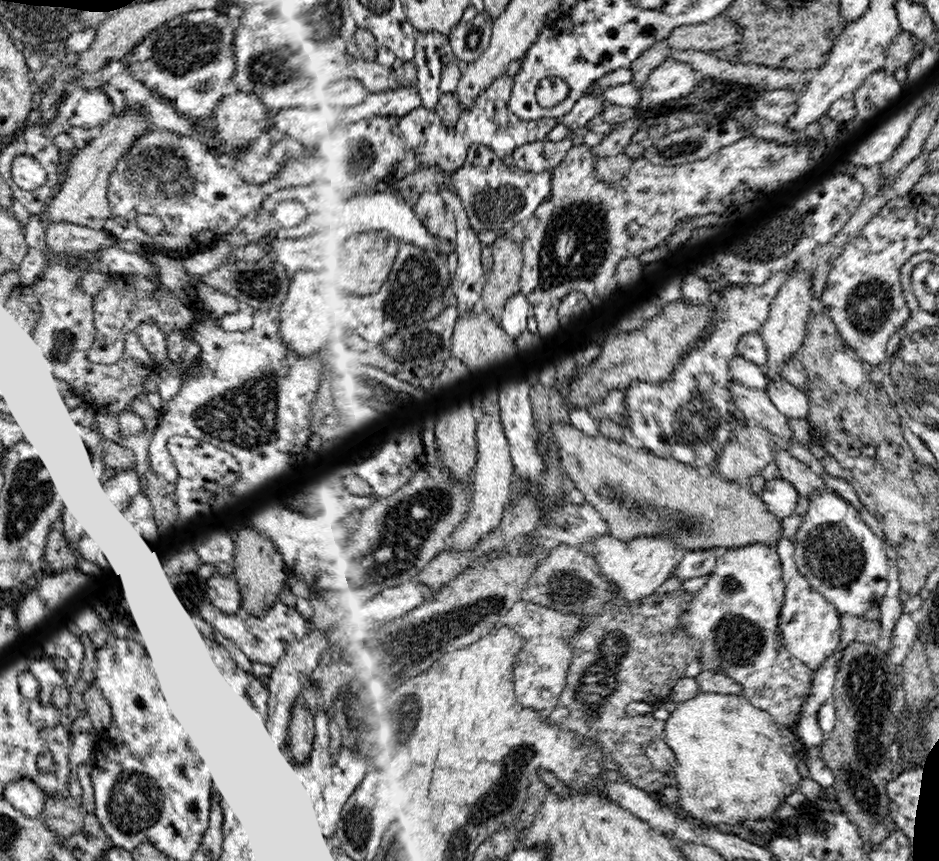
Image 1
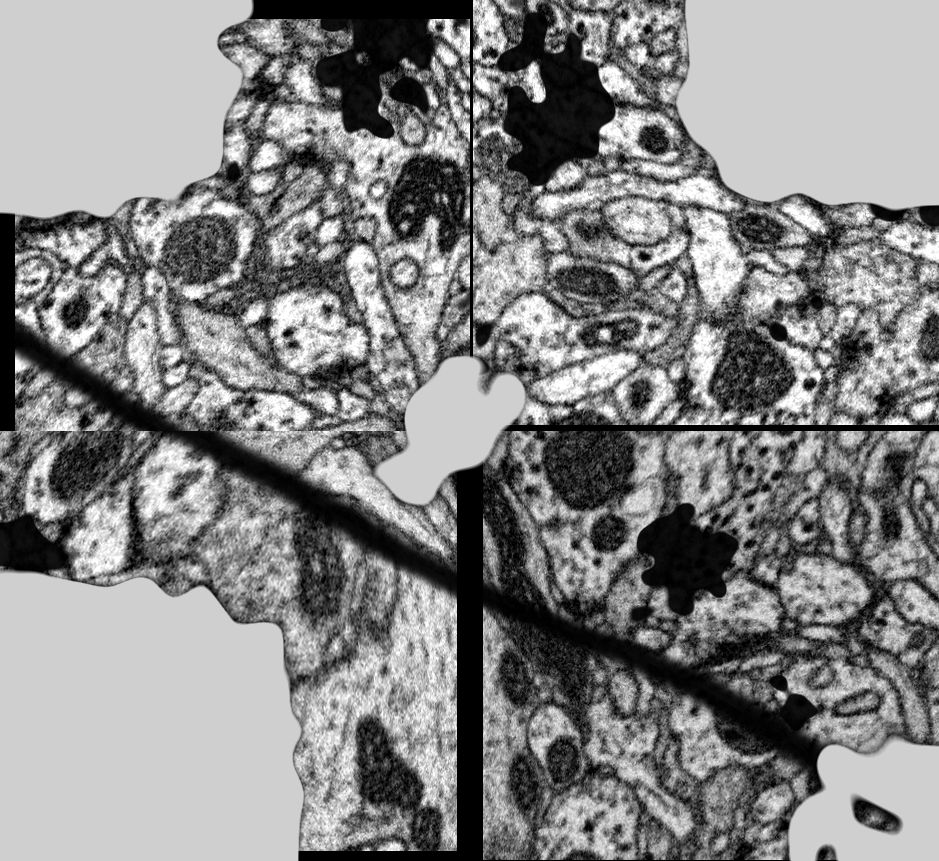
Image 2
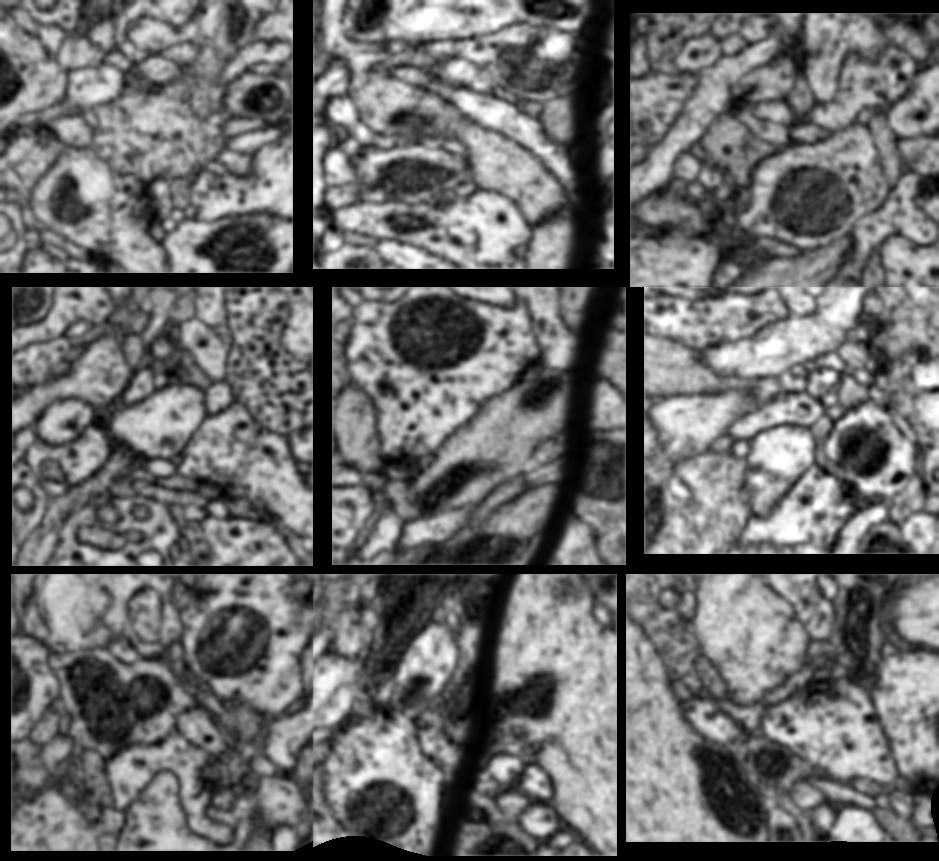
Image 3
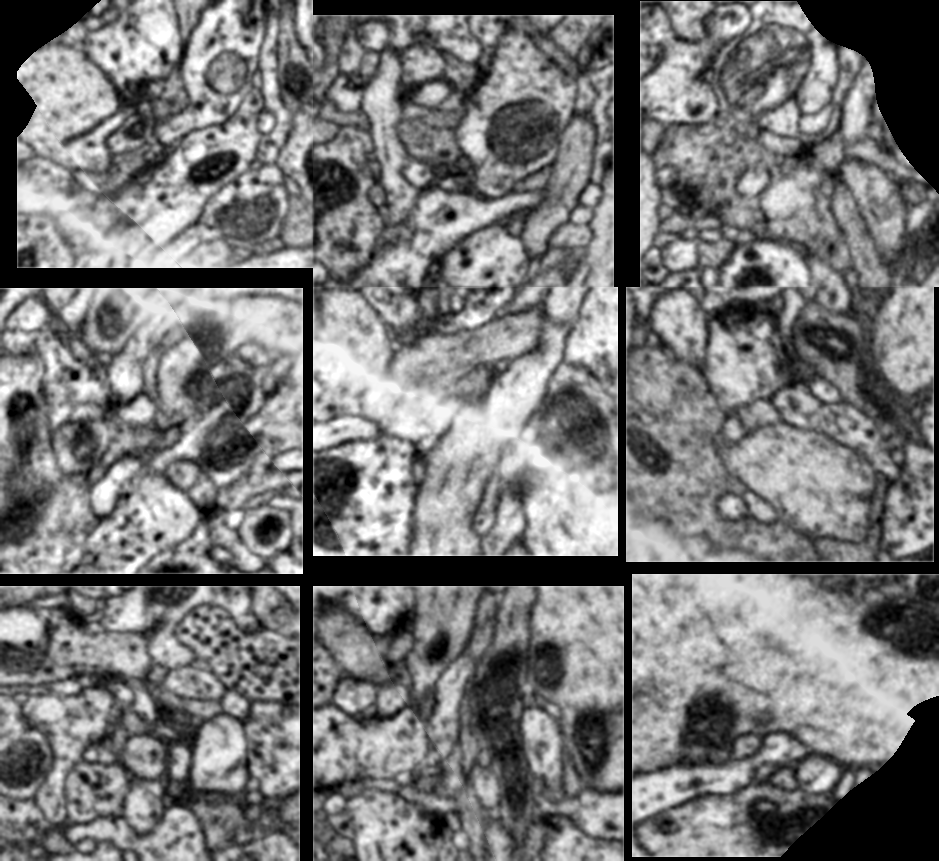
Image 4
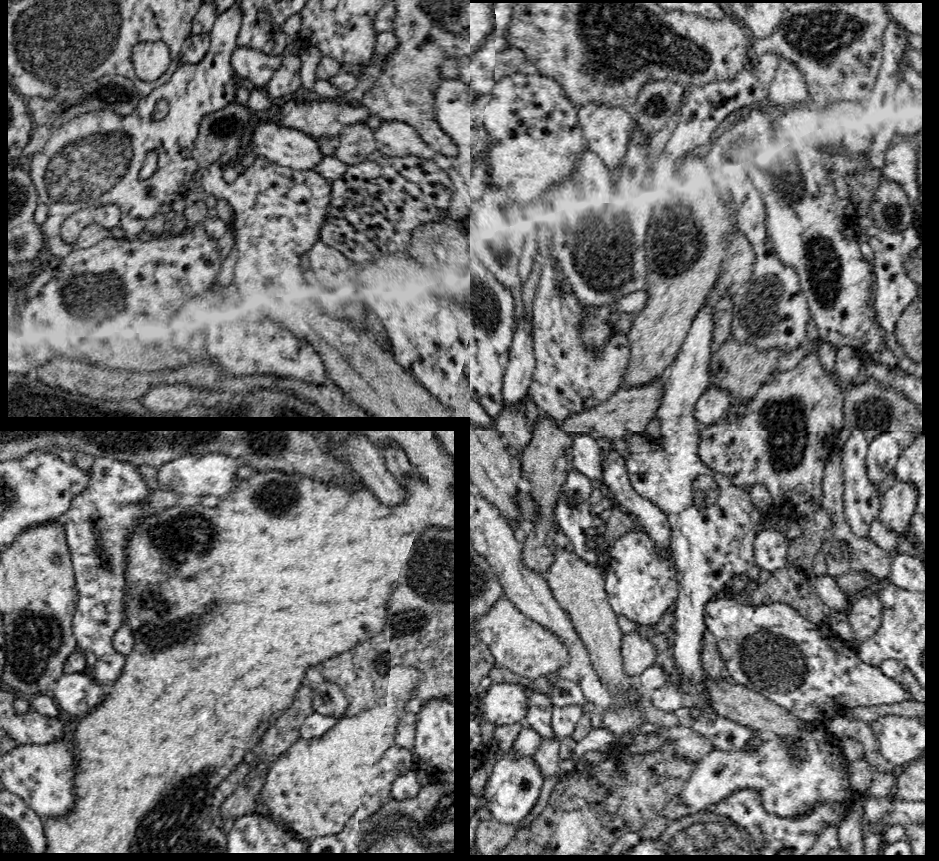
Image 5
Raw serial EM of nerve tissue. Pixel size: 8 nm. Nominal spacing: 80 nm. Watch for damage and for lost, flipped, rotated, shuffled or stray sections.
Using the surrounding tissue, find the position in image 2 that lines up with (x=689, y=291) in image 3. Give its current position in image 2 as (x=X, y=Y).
(x=285, y=387)

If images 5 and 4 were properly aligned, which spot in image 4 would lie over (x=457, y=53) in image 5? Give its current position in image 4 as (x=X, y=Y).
(x=73, y=634)

